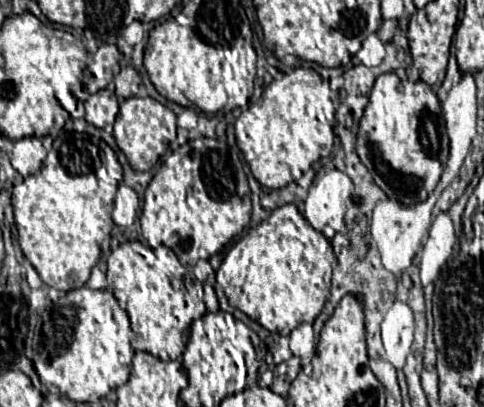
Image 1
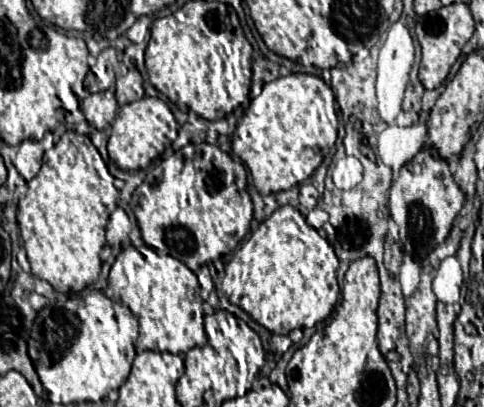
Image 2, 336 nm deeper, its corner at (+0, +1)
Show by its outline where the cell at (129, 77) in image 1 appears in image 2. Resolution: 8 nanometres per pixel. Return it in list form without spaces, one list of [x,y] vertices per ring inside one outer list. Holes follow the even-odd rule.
[[[133,69],[116,80],[115,97],[120,106],[141,99],[145,95],[143,78]]]

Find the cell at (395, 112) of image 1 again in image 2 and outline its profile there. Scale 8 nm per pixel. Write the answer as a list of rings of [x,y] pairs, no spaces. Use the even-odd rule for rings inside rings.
[[[421,147],[421,151],[399,169],[399,175],[389,191],[389,211],[399,225],[401,247],[407,253],[415,255],[417,261],[423,261],[423,257],[427,257],[427,253],[431,253],[435,245],[445,241],[453,219],[463,207],[463,201],[465,195],[455,183],[449,163],[441,159],[437,151]]]

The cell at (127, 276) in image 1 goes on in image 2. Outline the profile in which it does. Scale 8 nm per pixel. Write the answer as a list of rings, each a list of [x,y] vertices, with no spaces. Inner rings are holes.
[[[148,245],[146,257],[139,249],[129,247],[117,255],[108,281],[108,286],[113,289],[113,301],[127,305],[139,321],[139,337],[136,341],[138,349],[185,353],[207,343],[203,300],[197,293],[197,277],[175,257],[167,253],[159,255]]]

